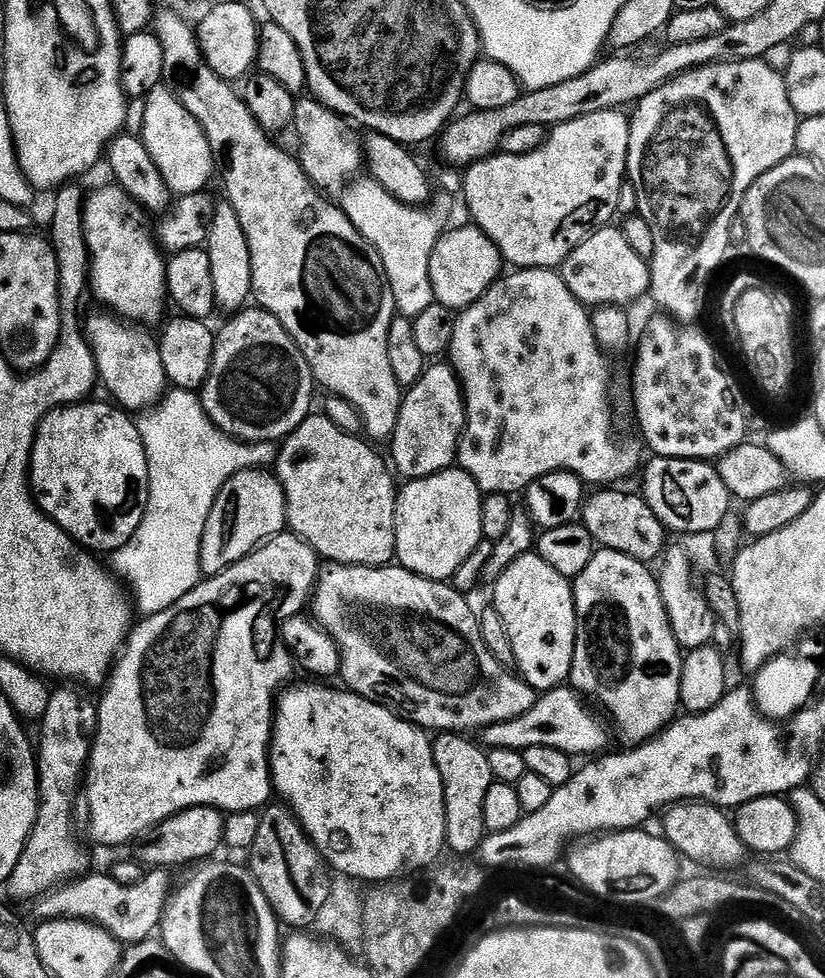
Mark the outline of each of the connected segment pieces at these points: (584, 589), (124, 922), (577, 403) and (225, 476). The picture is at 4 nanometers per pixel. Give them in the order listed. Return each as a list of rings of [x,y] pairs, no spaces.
[[[604,546],[590,558],[590,566],[586,566],[586,570],[574,580],[576,645],[570,684],[601,713],[608,712],[607,719],[610,724],[612,719],[615,739],[617,736],[624,746],[647,744],[653,736],[659,736],[677,719],[680,708],[684,656],[668,621],[657,577],[653,569],[651,572],[648,568],[651,567],[645,561],[627,556],[615,547]]]
[[[154,868],[145,871],[144,878],[134,885],[123,885],[116,881],[111,874],[104,874],[104,876],[92,875],[85,874],[77,879],[69,880],[61,884],[59,888],[53,888],[51,892],[39,897],[34,904],[37,914],[40,915],[39,919],[41,921],[90,920],[97,924],[99,928],[107,930],[114,939],[120,941],[121,945],[124,946],[141,944],[161,927],[161,920],[164,911],[167,910],[170,897],[170,889],[168,890],[169,873],[165,869]]]
[[[522,268],[512,270],[512,273],[501,275],[496,283],[492,284],[478,298],[478,302],[465,308],[456,316],[454,326],[454,338],[452,345],[447,350],[450,363],[456,376],[460,379],[460,387],[464,390],[464,409],[466,410],[466,422],[464,423],[464,435],[460,438],[460,450],[458,453],[459,467],[463,468],[474,478],[474,482],[480,487],[481,493],[493,492],[523,493],[536,479],[543,475],[554,474],[555,471],[573,472],[585,485],[591,486],[616,486],[624,480],[636,467],[639,469],[641,445],[628,440],[625,444],[619,444],[612,437],[612,400],[608,397],[608,387],[612,384],[612,376],[608,373],[609,357],[598,346],[592,329],[592,317],[589,309],[570,294],[570,286],[566,286],[563,275],[551,268]]]
[[[183,388],[165,391],[163,400],[139,413],[135,421],[148,459],[148,505],[134,538],[130,538],[126,546],[111,553],[110,568],[126,585],[134,601],[135,611],[151,614],[173,608],[200,583],[202,534],[206,530],[206,518],[210,518],[210,510],[214,510],[214,502],[222,486],[226,486],[226,482],[242,470],[271,469],[276,463],[278,448],[275,443],[249,444],[228,436],[215,422],[209,420],[203,399],[195,391]]]

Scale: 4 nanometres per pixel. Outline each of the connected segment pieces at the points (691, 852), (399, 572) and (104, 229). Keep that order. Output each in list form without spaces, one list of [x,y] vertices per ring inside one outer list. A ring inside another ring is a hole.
[[[681,802],[663,809],[663,816],[662,835],[681,857],[689,856],[696,864],[740,864],[746,857],[733,817],[723,808],[703,802]]]
[[[332,564],[328,566],[325,572],[323,569],[319,573],[310,605],[312,604],[313,613],[311,612],[311,615],[314,617],[315,623],[328,632],[340,648],[339,679],[344,680],[343,687],[347,691],[356,692],[359,696],[364,696],[375,704],[381,704],[384,708],[394,709],[397,716],[404,717],[411,724],[415,724],[416,727],[425,729],[429,733],[459,732],[461,734],[472,734],[475,728],[483,730],[492,724],[513,720],[522,714],[526,714],[526,710],[530,710],[536,705],[538,693],[513,669],[504,668],[502,662],[498,662],[494,658],[494,654],[490,654],[490,650],[486,650],[486,642],[480,633],[477,609],[472,609],[464,600],[467,600],[465,593],[456,591],[451,583],[443,580],[427,580],[426,577],[416,576],[410,570],[399,566],[367,568],[357,564]]]
[[[108,182],[105,188],[98,189],[93,196],[91,193],[84,201],[84,238],[90,261],[91,295],[96,295],[104,303],[101,305],[105,309],[140,326],[156,323],[159,325],[165,319],[164,302],[166,304],[169,299],[166,256],[156,243],[153,229],[144,225],[144,219],[146,218],[140,205],[129,198],[115,182]]]

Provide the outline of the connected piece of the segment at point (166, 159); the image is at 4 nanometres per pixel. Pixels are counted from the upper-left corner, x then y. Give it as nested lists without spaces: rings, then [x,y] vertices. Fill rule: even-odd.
[[[163,86],[155,88],[143,101],[142,107],[142,139],[168,189],[177,197],[205,191],[209,187],[207,184],[212,172],[214,176],[214,161],[202,126],[188,113],[186,106],[182,106],[180,99],[169,88]]]

